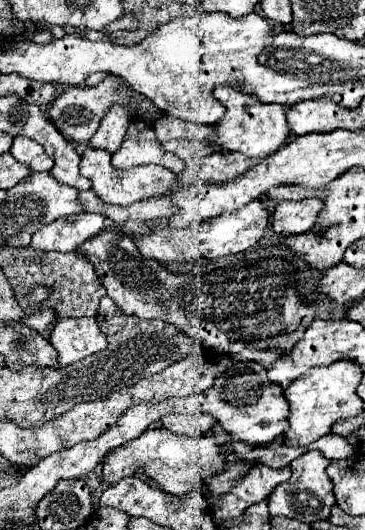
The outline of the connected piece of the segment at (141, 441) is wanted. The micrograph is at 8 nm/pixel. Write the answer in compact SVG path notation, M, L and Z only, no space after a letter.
M146 429L138 439L130 441L128 445L122 445L120 449L114 449L104 457L102 465L102 477L106 485L116 485L120 479L132 477L138 471L150 477L150 481L158 483L158 487L164 493L170 495L184 495L194 489L202 489L206 493L206 487L202 485L202 479L214 477L216 473L224 471L224 455L220 453L222 443L216 441L216 437L202 437L202 439L190 439L190 437L178 437L170 433L168 429Z

